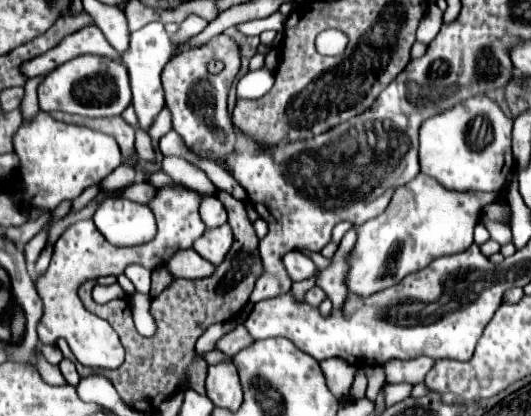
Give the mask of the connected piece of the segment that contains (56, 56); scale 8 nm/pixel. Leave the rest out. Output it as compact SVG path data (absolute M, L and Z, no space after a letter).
M90 24L84 26L82 30L66 36L56 48L48 50L42 56L36 56L34 60L28 60L26 64L20 66L20 72L26 78L34 78L40 74L48 74L56 66L80 56L80 54L96 54L112 60L120 60L120 54L106 42L104 34L98 30L98 26Z

